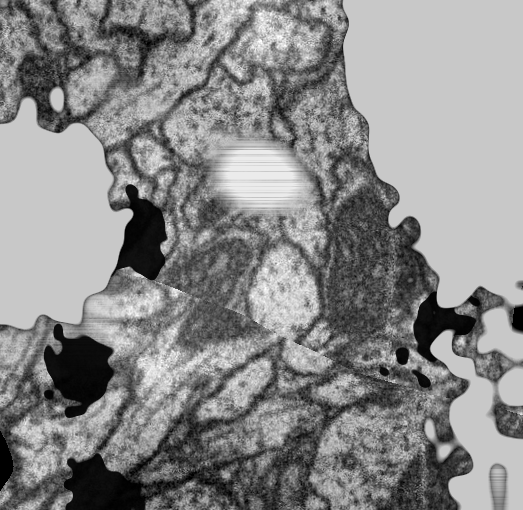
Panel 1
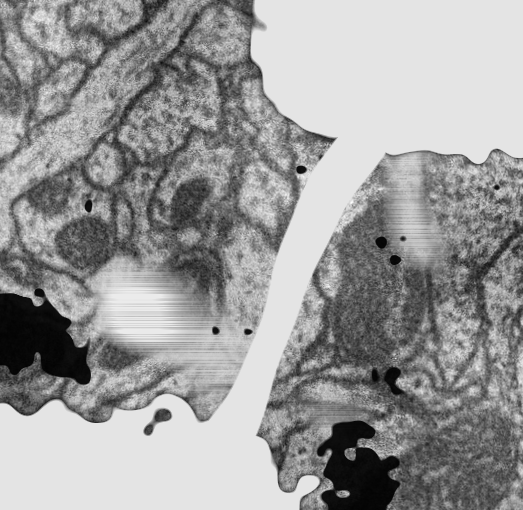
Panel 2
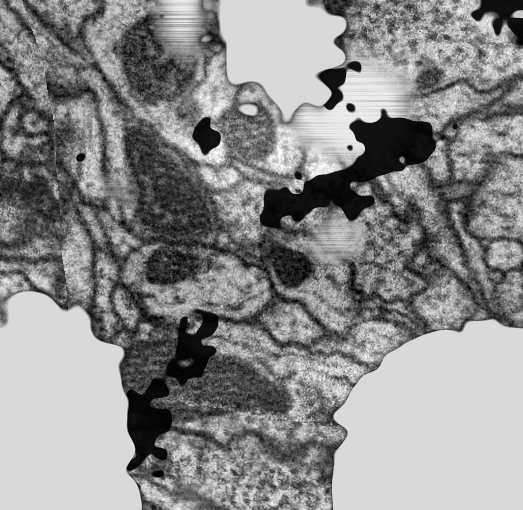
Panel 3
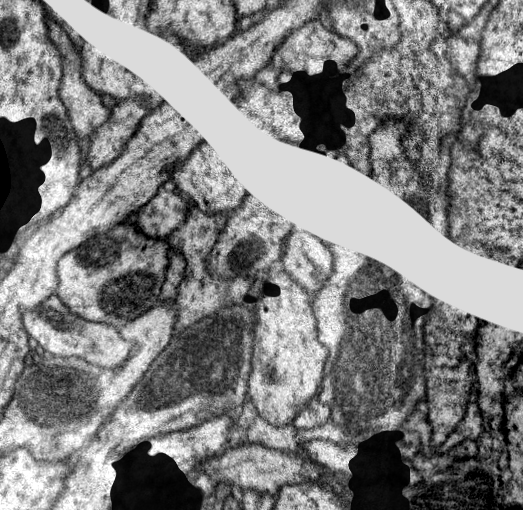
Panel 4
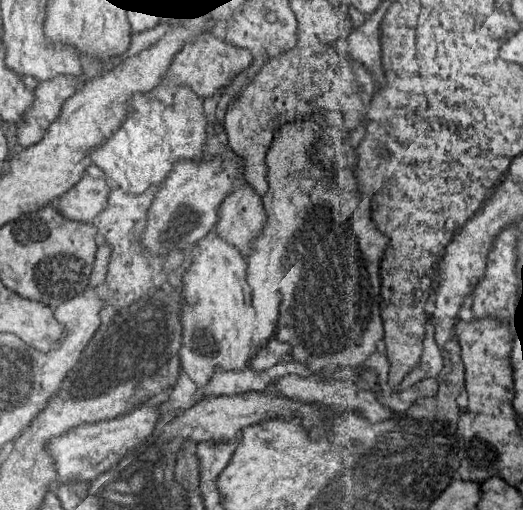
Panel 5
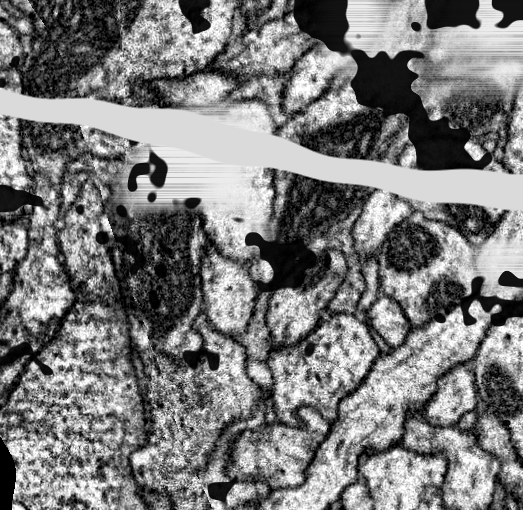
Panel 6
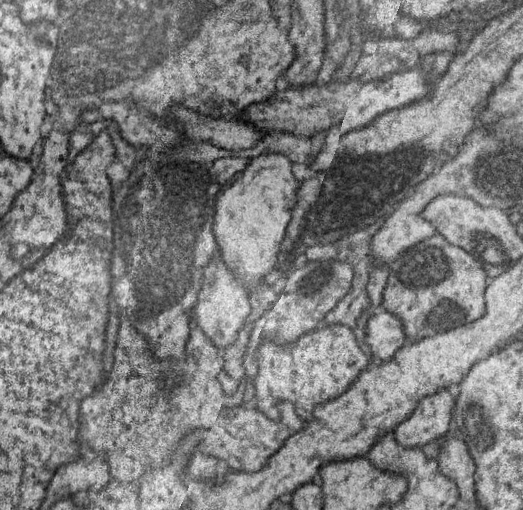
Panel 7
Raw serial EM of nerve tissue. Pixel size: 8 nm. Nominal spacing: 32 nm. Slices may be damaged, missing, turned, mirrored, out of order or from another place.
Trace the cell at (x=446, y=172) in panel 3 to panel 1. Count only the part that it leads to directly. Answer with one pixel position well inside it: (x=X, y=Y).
(x=87, y=88)

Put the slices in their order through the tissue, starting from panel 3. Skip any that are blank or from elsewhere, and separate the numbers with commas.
3, 5, 4, 2, 7, 6, 1

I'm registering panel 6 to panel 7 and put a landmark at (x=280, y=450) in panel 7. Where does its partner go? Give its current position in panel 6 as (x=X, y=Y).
(x=316, y=459)

